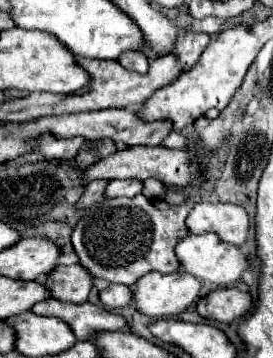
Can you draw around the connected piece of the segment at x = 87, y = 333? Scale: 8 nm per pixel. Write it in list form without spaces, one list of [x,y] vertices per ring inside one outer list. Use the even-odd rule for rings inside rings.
[[[46,299],[36,303],[32,309],[36,315],[62,319],[78,341],[90,341],[100,331],[128,331],[124,317],[104,311],[92,303],[62,303],[56,299]]]

